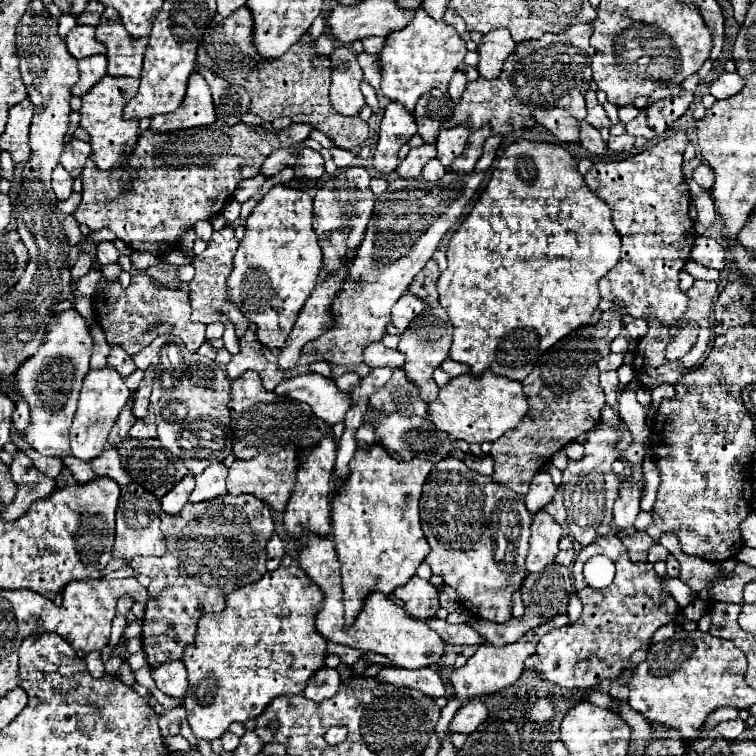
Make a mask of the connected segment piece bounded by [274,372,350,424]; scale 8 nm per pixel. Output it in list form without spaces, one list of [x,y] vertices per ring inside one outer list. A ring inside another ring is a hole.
[[[316,372],[284,380],[274,388],[274,392],[310,404],[316,416],[328,424],[342,422],[346,410],[350,408],[350,396],[340,392],[332,378],[324,378]]]

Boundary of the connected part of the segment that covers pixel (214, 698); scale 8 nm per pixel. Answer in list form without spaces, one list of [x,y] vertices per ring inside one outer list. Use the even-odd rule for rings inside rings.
[[[280,566],[280,568],[274,570],[274,572],[266,572],[266,574],[264,574],[260,580],[256,580],[254,584],[242,586],[242,588],[238,588],[236,592],[228,594],[228,596],[226,596],[226,608],[224,608],[222,612],[218,612],[218,614],[206,614],[206,616],[202,616],[202,618],[198,620],[196,642],[194,642],[194,646],[186,648],[186,652],[184,652],[184,666],[186,666],[186,670],[188,670],[188,694],[186,694],[186,700],[184,700],[184,708],[186,708],[186,712],[188,712],[186,720],[188,720],[188,724],[190,724],[190,728],[192,728],[192,732],[194,732],[196,738],[206,738],[206,740],[220,738],[220,736],[228,730],[228,726],[230,726],[232,722],[242,722],[242,724],[244,724],[244,722],[256,718],[256,716],[268,706],[268,702],[270,702],[272,698],[276,698],[276,696],[294,696],[294,694],[300,694],[300,692],[306,688],[310,676],[314,676],[314,672],[318,672],[318,670],[324,666],[324,660],[326,660],[326,654],[328,654],[328,652],[326,652],[326,640],[324,640],[324,636],[314,628],[314,614],[318,612],[320,606],[322,606],[322,592],[320,592],[320,588],[304,574],[304,570],[298,568],[298,566],[288,566],[288,568]]]

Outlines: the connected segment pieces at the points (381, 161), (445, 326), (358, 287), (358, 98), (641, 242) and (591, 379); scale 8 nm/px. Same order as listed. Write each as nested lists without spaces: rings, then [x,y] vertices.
[[[390,102],[386,106],[382,124],[380,124],[380,138],[374,154],[372,166],[384,174],[390,174],[400,164],[398,150],[416,134],[414,116],[402,108],[398,102]]]
[[[426,308],[420,316],[416,316],[410,326],[406,328],[406,332],[400,336],[400,344],[398,344],[398,350],[406,356],[406,364],[404,364],[404,370],[406,370],[406,376],[410,382],[414,382],[420,390],[420,398],[424,402],[432,402],[440,388],[438,384],[434,382],[432,378],[432,372],[448,358],[448,352],[450,352],[450,344],[452,344],[452,326],[448,324],[446,318],[442,318],[440,310],[432,310],[432,308]]]
[[[450,170],[448,182],[438,180],[430,184],[422,180],[390,180],[388,190],[376,198],[366,236],[350,262],[342,290],[330,308],[334,324],[318,340],[312,340],[310,348],[306,344],[302,352],[314,352],[322,360],[346,366],[348,370],[354,370],[363,362],[364,348],[384,336],[392,306],[432,258],[444,234],[456,226],[466,202],[470,202],[480,182],[482,174],[460,174]]]
[[[338,46],[332,54],[332,86],[330,102],[336,112],[344,116],[356,116],[364,106],[364,96],[360,92],[362,70],[356,62],[356,54],[350,46]]]
[[[678,132],[672,138],[658,142],[656,146],[644,150],[642,154],[624,158],[624,160],[602,160],[594,162],[590,172],[584,176],[588,188],[602,198],[612,210],[612,224],[622,238],[622,254],[620,262],[600,280],[600,296],[604,300],[622,300],[626,312],[634,318],[656,318],[670,330],[676,330],[686,314],[688,296],[680,290],[680,272],[684,270],[690,248],[694,244],[692,220],[688,216],[688,184],[682,174],[682,154],[688,144],[686,132]]]
[[[612,310],[602,312],[598,324],[576,328],[570,336],[562,338],[554,344],[554,348],[540,356],[540,362],[528,378],[522,380],[530,406],[526,418],[518,424],[518,428],[492,442],[490,456],[496,462],[492,474],[494,482],[506,484],[518,494],[526,494],[528,488],[520,488],[520,484],[528,484],[536,470],[548,462],[554,452],[562,450],[564,444],[586,434],[600,422],[600,412],[606,400],[598,384],[598,360],[610,352],[610,344],[618,334],[622,334],[622,328],[620,314]]]

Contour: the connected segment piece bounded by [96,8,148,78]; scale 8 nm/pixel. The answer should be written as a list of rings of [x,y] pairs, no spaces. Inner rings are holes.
[[[106,8],[100,24],[96,26],[96,38],[106,44],[108,74],[110,76],[134,76],[140,78],[142,58],[148,46],[148,36],[132,38],[114,8]]]

